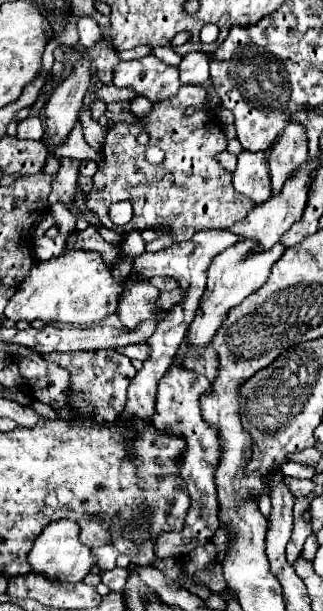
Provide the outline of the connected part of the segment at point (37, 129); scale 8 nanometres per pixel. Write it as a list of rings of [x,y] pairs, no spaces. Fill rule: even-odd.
[[[30,116],[30,118],[20,122],[16,138],[20,138],[20,140],[42,140],[42,136],[44,136],[44,126],[42,126],[38,116]]]

